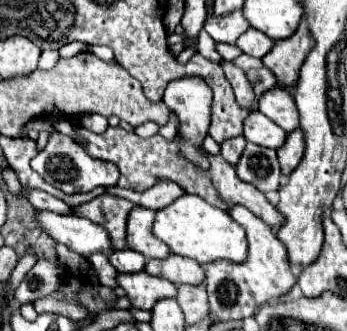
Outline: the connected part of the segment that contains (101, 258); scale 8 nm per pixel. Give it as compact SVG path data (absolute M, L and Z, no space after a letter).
M94 253L94 255L88 257L88 261L94 265L94 269L96 269L102 285L106 285L106 287L118 287L118 283L116 283L118 273L116 273L116 269L110 265L110 261L108 261L106 255L102 255L102 253L96 255L96 253Z

